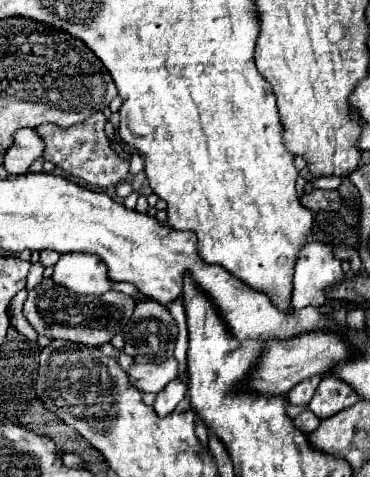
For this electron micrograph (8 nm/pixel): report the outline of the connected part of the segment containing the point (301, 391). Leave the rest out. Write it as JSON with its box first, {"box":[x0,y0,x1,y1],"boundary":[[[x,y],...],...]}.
{"box":[287,377,321,405],"boundary":[[[309,377],[309,379],[305,379],[305,381],[297,383],[297,385],[287,393],[289,403],[293,403],[293,405],[309,403],[309,401],[311,401],[311,397],[315,395],[315,391],[317,391],[319,381],[321,381],[321,377]]]}

